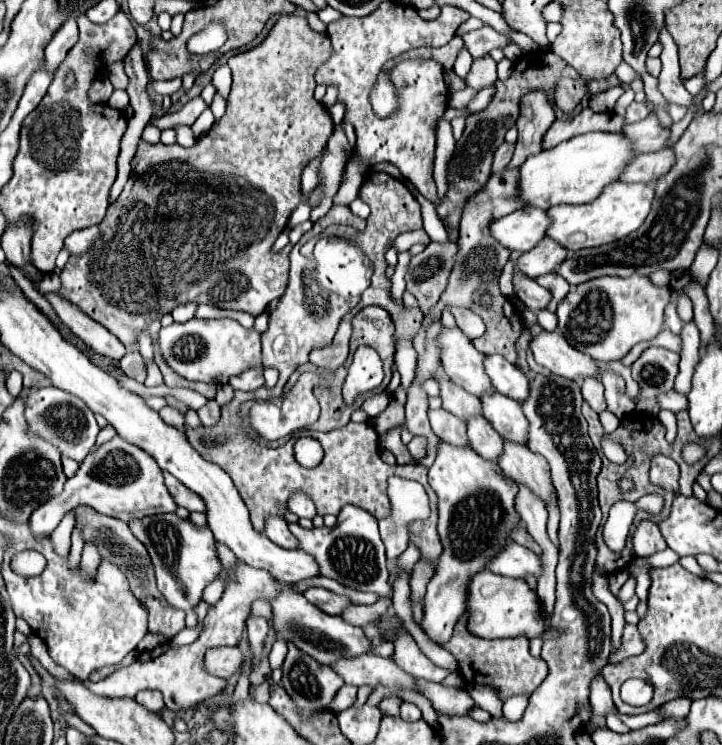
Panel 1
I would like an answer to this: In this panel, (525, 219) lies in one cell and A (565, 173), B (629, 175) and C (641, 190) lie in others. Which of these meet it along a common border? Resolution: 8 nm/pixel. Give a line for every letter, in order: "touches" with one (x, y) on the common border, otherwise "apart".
A: touches (534, 208)
B: apart
C: touches (548, 224)

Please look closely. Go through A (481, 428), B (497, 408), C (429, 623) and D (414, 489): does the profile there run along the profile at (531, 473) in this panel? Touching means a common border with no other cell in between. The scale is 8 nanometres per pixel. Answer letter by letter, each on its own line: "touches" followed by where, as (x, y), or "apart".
A: touches (501, 449)
B: touches (515, 441)
C: touches (504, 474)
D: apart

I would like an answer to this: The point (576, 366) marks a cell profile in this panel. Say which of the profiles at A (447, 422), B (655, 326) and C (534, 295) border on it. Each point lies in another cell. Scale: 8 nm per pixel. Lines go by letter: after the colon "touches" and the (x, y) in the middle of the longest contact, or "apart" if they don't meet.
A: apart
B: touches (578, 349)
C: apart

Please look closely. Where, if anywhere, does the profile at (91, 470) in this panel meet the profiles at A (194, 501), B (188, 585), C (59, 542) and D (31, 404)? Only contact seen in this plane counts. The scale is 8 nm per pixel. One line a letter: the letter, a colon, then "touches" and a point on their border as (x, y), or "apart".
A: touches (168, 490)
B: touches (151, 515)
C: touches (60, 522)
D: touches (87, 455)

